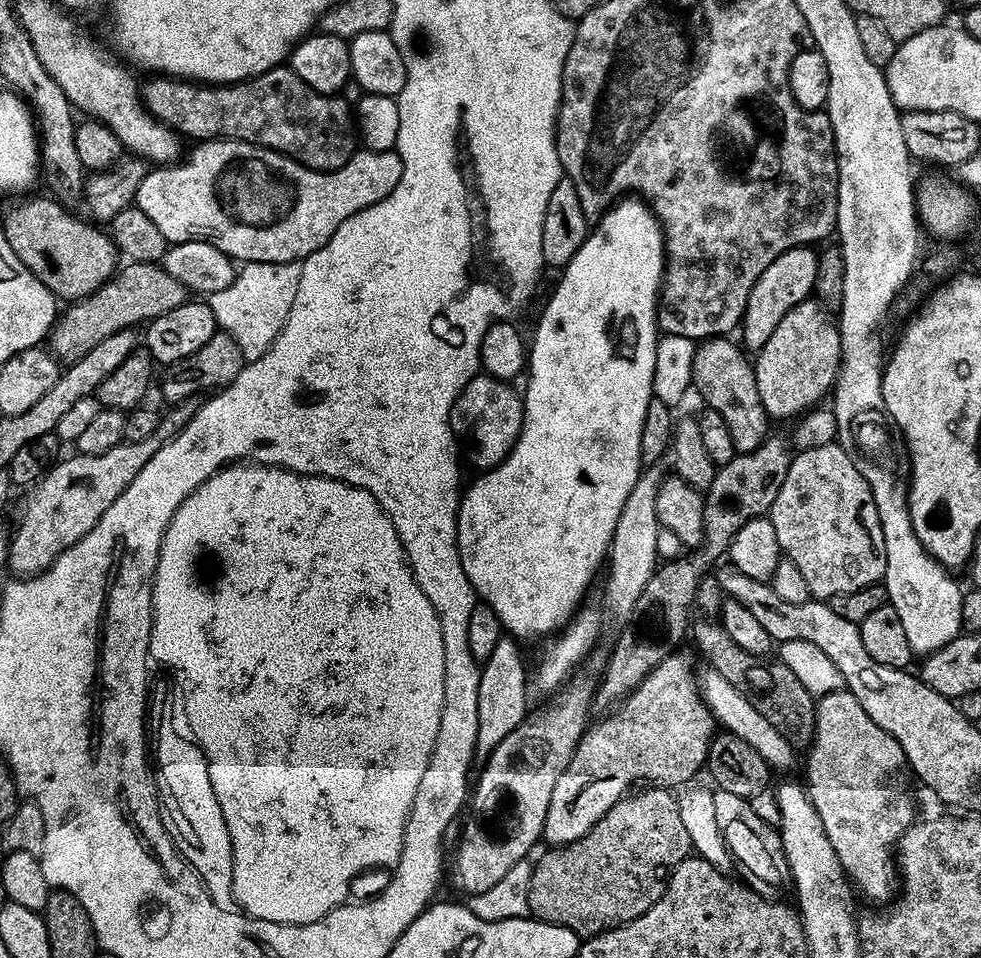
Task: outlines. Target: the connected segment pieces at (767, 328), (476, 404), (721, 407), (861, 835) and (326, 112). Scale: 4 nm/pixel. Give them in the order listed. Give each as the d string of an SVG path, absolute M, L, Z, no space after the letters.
M801 246L786 250L786 254L778 254L766 270L754 282L754 286L748 295L748 301L744 306L742 317L742 329L744 328L744 340L742 344L745 349L758 350L774 334L774 326L786 318L786 314L795 304L809 299L813 295L816 276L817 253L811 247Z
M476 374L460 389L456 403L450 410L450 426L452 435L457 441L464 443L468 456L477 464L477 469L487 470L503 457L516 442L520 432L520 424L524 420L524 405L521 397L503 380L495 380L487 374Z
M727 335L710 336L696 344L692 362L692 384L694 392L705 400L703 403L718 410L726 426L730 426L733 449L737 453L753 452L765 439L770 418L758 398L753 361L744 357L745 349L737 341L736 345L728 339L732 338Z
M847 690L827 692L816 700L816 722L812 729L812 743L808 752L808 782L806 789L812 804L822 822L834 850L841 857L852 855L860 872L851 873L850 880L859 891L864 891L872 900L891 901L894 896L894 876L880 872L884 863L890 860L890 849L900 839L900 835L917 819L916 808L912 805L912 792L908 789L910 772L906 767L902 746L854 698Z
M281 66L271 68L263 72L261 76L254 76L251 80L242 80L238 84L227 86L200 86L200 108L204 110L204 122L208 122L208 130L216 132L220 130L228 134L240 136L252 136L262 134L262 142L266 142L266 148L280 146L280 154L285 150L300 150L304 160L310 162L310 170L313 172L335 172L341 168L354 151L354 116L350 111L350 104L340 100L339 95L323 96L318 94L298 74L294 74L291 67Z

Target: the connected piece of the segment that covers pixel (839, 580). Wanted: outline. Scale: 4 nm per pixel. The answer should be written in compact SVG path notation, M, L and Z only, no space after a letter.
M839 443L805 448L793 455L792 465L786 470L786 478L778 490L778 498L774 498L772 503L770 519L774 534L778 534L781 553L794 562L794 566L798 566L813 597L828 602L838 594L883 581L886 546L883 544L883 530L871 486L862 478L862 474L858 474L857 467L849 461L844 446Z

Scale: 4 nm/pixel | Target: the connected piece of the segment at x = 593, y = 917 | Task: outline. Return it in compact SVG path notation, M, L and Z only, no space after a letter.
M648 786L645 792L629 794L618 801L585 836L563 846L547 849L545 857L533 864L530 878L529 913L547 924L566 926L581 938L596 938L646 914L668 889L672 872L693 851L690 834L678 814L678 802L667 787Z

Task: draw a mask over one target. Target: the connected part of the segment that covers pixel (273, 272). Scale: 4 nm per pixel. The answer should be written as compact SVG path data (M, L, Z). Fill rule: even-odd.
M245 263L239 269L232 285L226 290L218 290L207 297L217 325L223 326L236 337L245 361L251 362L262 358L266 350L276 341L286 318L290 314L290 306L294 302L294 294L298 290L300 264L253 264Z

